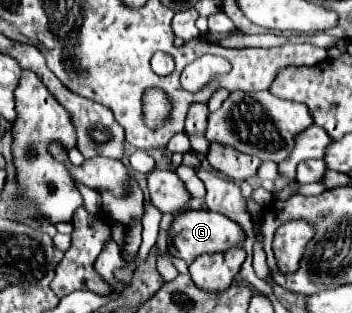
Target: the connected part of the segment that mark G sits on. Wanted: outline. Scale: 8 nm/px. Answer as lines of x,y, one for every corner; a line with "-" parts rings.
183,211
173,219
173,223
169,227
169,243
173,245
171,255
185,259
187,263
191,263
195,257
199,257
203,253
227,251
229,247
241,245
243,239
245,239
245,235
237,223
233,223
231,219
227,219
221,213
213,213
213,211

